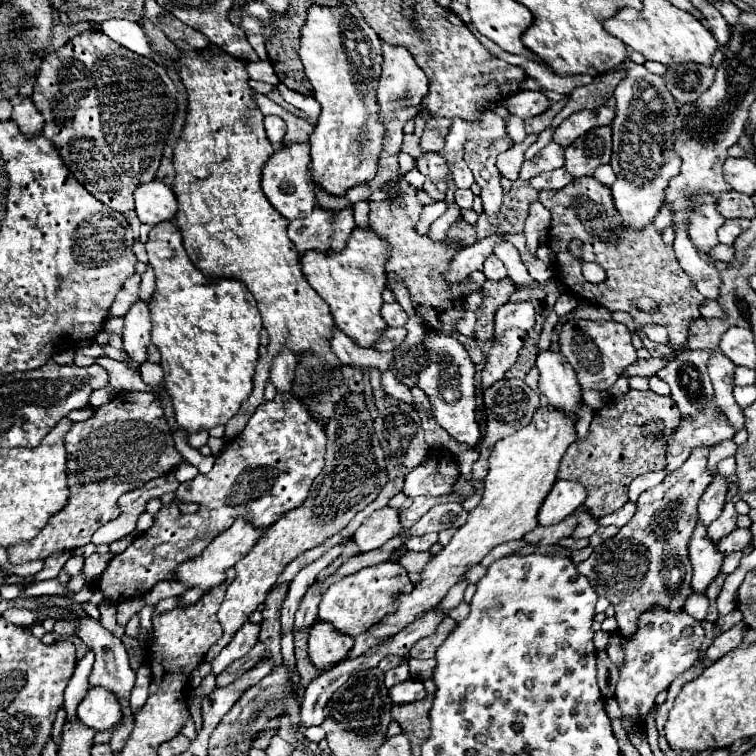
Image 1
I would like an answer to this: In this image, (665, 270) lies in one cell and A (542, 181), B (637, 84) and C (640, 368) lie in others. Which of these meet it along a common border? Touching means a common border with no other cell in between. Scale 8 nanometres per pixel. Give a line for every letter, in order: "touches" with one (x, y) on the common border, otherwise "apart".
A: touches (558, 188)
B: touches (620, 216)
C: touches (661, 357)

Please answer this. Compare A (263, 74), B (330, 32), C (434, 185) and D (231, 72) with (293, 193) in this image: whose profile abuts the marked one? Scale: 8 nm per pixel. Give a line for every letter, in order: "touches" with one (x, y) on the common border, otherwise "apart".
A: apart
B: touches (310, 163)
C: apart
D: touches (265, 194)

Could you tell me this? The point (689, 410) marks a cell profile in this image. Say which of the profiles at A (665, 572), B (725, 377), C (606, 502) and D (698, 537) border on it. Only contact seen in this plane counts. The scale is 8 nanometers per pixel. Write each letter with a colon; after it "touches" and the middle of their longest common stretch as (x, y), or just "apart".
A: touches (671, 471)
B: touches (715, 401)
C: touches (666, 448)
D: apart

